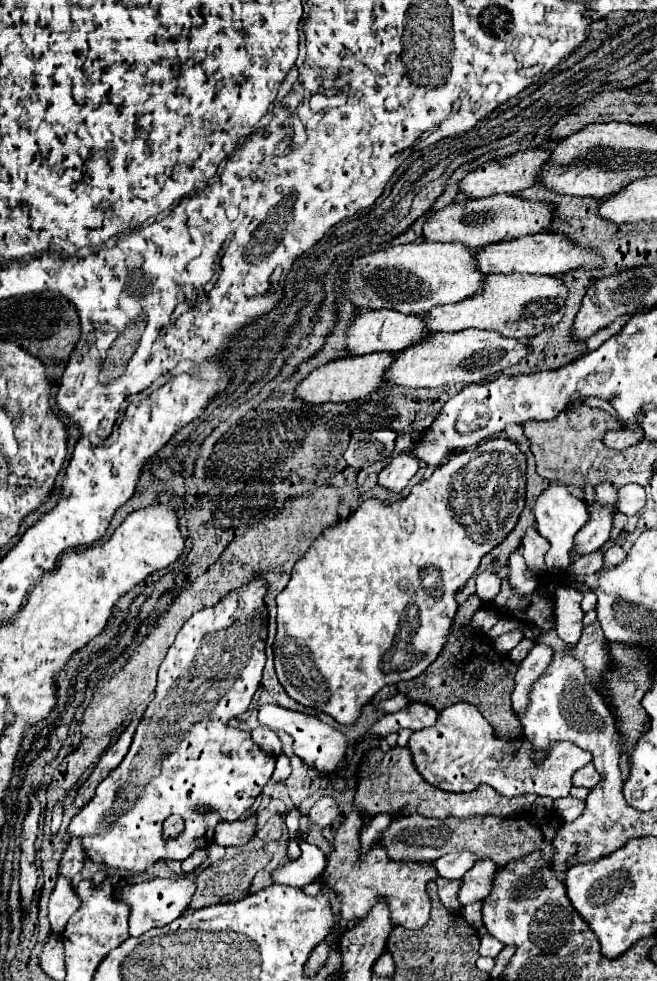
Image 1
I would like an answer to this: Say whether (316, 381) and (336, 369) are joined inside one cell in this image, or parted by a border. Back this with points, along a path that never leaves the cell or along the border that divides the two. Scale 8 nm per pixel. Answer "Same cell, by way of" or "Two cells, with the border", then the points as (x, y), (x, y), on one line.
Same cell, by way of (325, 370)

